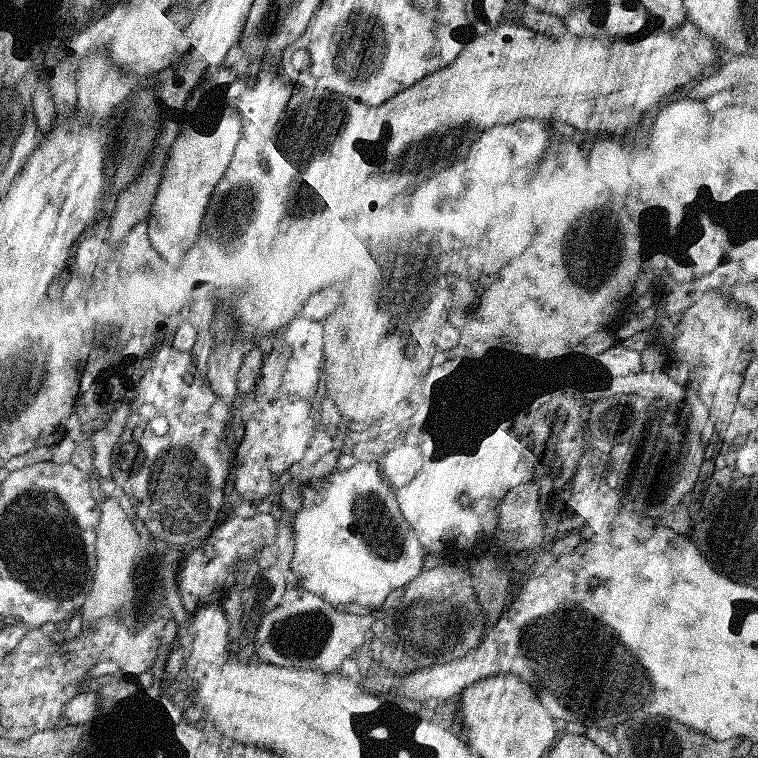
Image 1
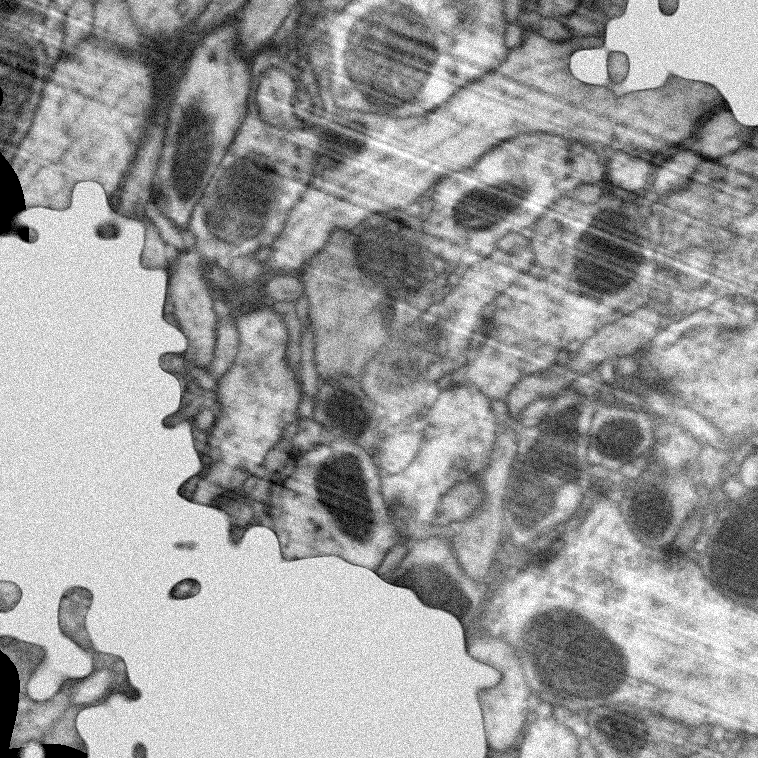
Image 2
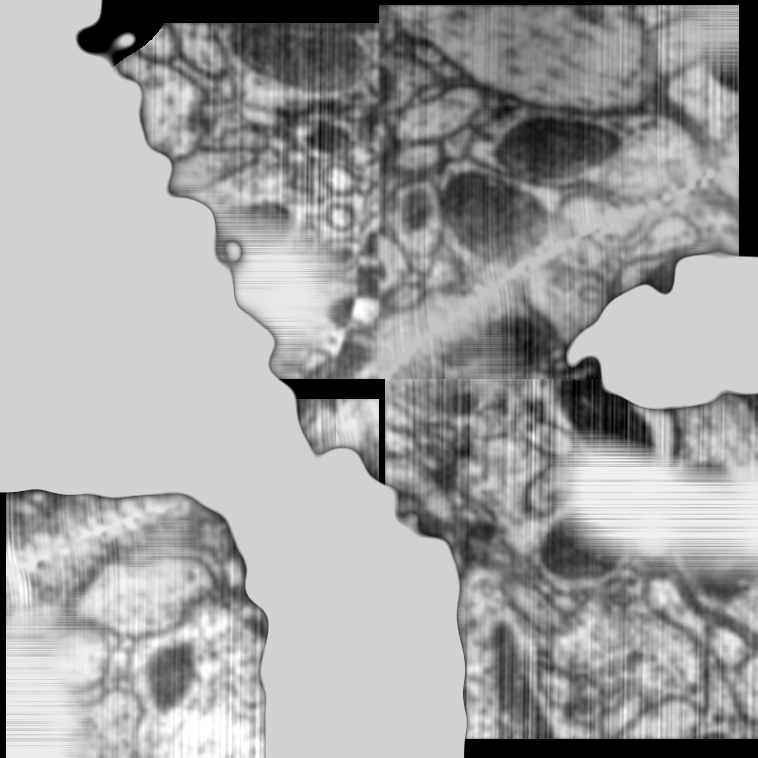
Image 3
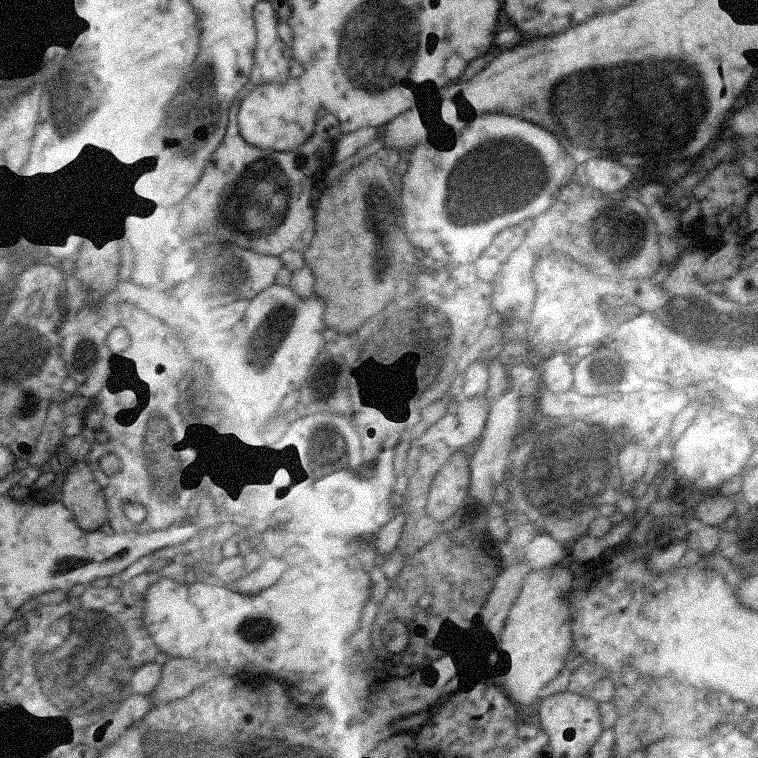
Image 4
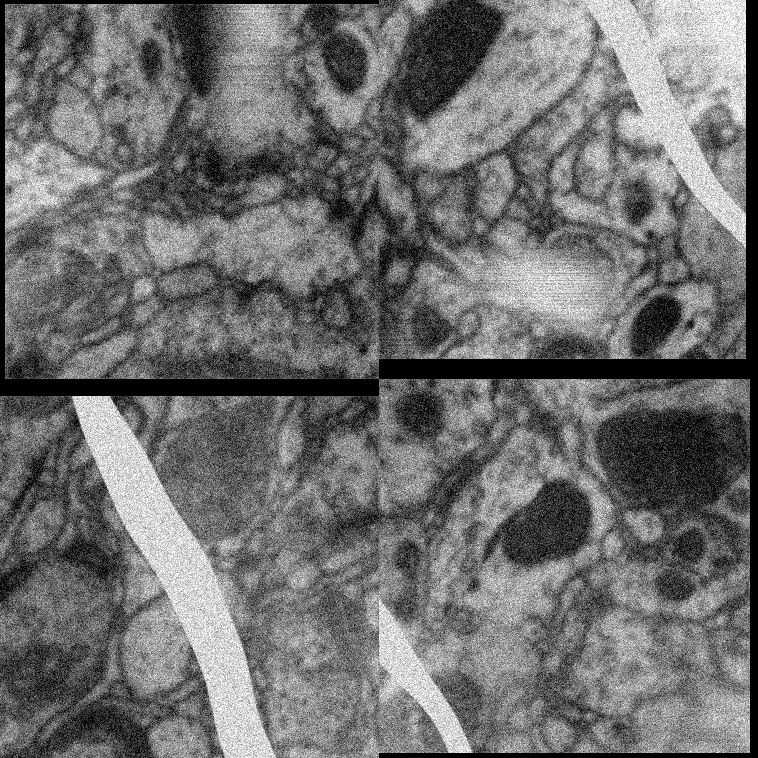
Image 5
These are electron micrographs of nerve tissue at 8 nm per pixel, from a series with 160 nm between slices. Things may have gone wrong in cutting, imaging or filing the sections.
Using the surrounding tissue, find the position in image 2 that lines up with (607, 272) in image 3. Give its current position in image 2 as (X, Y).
(344, 128)

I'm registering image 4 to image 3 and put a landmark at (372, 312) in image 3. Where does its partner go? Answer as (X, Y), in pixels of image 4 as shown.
(283, 356)

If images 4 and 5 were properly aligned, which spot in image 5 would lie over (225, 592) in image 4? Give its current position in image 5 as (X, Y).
(204, 210)

